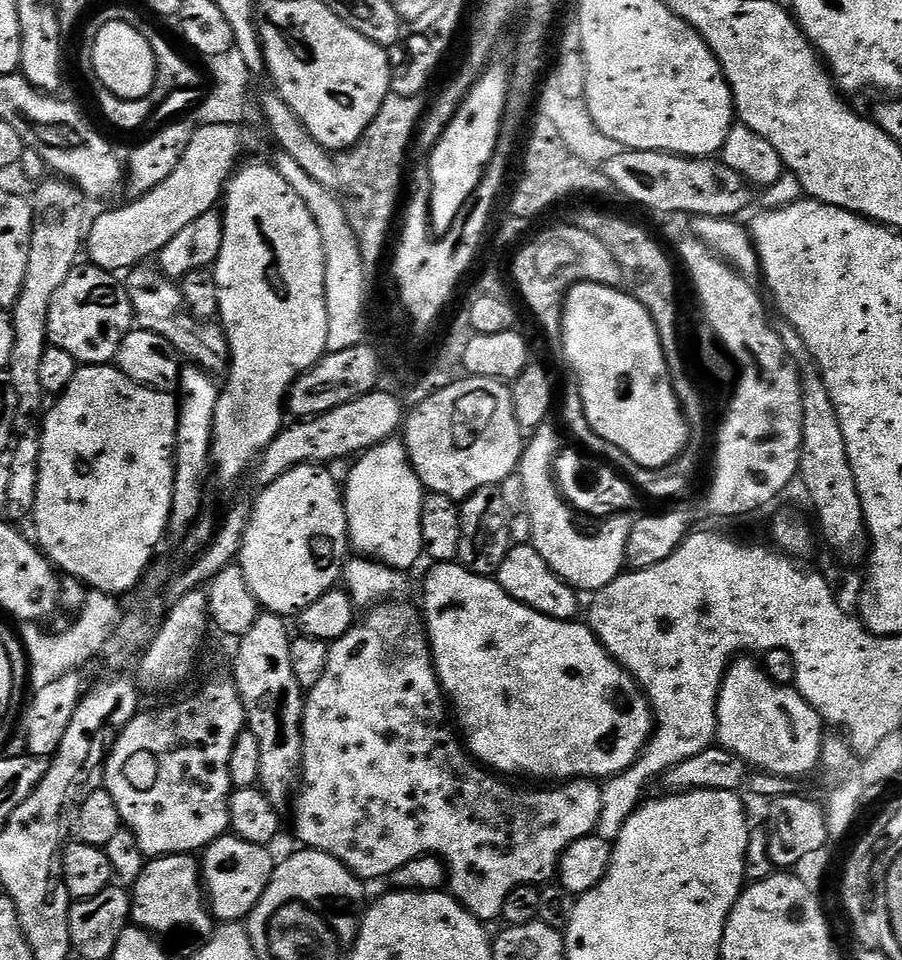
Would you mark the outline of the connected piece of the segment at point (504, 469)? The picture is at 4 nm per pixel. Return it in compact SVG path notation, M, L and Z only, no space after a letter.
M465 375L464 380L453 379L446 387L439 389L433 393L432 396L426 398L425 401L415 405L411 409L412 413L407 413L406 423L402 428L402 439L405 447L408 450L409 462L412 464L412 468L417 472L418 478L421 480L425 489L428 492L437 492L443 496L448 496L451 500L457 502L463 502L468 497L473 496L480 488L490 488L498 486L510 475L513 475L520 467L520 456L524 452L524 446L526 443L525 433L520 431L518 426L518 418L514 418L514 402L512 401L511 387L503 380L491 380L490 378L482 378L481 376L469 376Z

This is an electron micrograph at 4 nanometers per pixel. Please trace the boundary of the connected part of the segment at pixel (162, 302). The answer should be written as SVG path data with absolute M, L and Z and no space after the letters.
M145 262L137 264L127 273L126 287L136 328L158 334L158 338L166 338L166 342L170 342L170 346L174 346L174 350L180 353L181 357L189 357L191 363L211 372L213 377L227 377L232 355L223 327L208 328L212 326L193 317L175 279L165 276L155 263Z

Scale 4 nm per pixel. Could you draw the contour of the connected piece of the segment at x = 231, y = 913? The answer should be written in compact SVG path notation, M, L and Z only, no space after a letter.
M225 834L209 844L202 852L202 887L206 893L206 903L215 919L220 922L240 922L251 916L256 903L262 898L266 886L272 881L272 873L276 871L277 857L268 853L263 844L246 842L235 834Z

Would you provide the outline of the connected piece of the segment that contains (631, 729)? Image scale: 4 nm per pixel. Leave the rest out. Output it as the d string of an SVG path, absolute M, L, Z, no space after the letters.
M436 562L431 565L428 577L424 580L424 608L422 607L422 623L428 637L428 647L432 650L432 663L436 666L436 676L440 679L440 687L454 709L454 720L462 733L463 743L469 753L483 767L505 777L533 776L536 780L552 780L548 782L567 782L570 780L595 780L603 782L610 776L625 772L629 766L640 759L640 754L654 731L654 713L643 688L634 677L610 655L596 633L584 622L571 620L555 620L541 612L535 612L530 606L510 598L506 590L495 579L474 574L459 562Z

